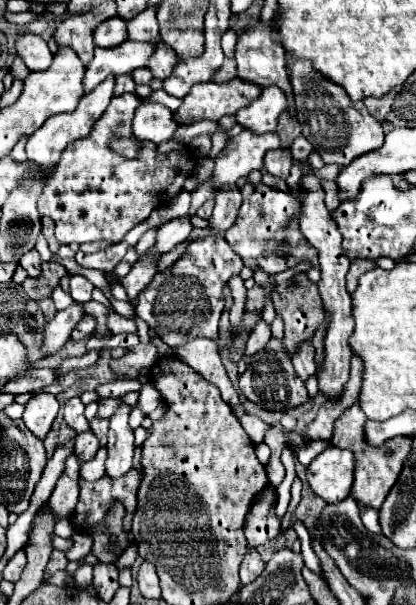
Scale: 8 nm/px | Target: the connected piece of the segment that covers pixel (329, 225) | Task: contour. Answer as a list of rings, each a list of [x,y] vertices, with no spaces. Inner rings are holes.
[[[304,168],[304,178],[302,178],[302,188],[308,190],[310,194],[306,196],[306,202],[302,204],[302,218],[300,218],[300,230],[308,238],[312,246],[318,248],[318,258],[320,258],[320,282],[318,290],[324,302],[324,310],[328,316],[328,326],[326,326],[326,336],[324,336],[324,352],[322,352],[322,366],[316,372],[318,378],[318,390],[332,402],[342,398],[344,386],[350,378],[350,358],[354,356],[354,350],[350,348],[350,336],[354,334],[354,316],[352,316],[352,298],[346,292],[346,274],[350,268],[350,260],[344,258],[342,254],[342,236],[338,232],[338,226],[334,226],[334,220],[328,216],[328,208],[324,204],[324,190],[320,186],[320,180],[312,176],[312,168]]]

